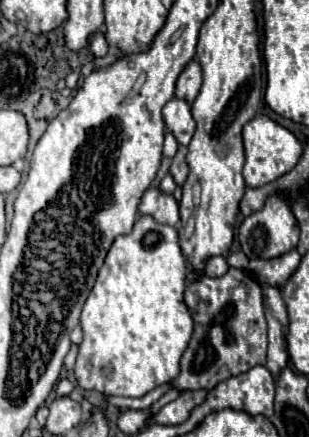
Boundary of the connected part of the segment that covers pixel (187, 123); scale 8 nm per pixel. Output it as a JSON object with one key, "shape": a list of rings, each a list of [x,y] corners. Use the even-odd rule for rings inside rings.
{"shape":[[[171,98],[163,106],[163,120],[167,130],[173,132],[173,136],[177,138],[177,142],[187,146],[187,142],[191,140],[191,134],[195,132],[195,120],[191,116],[189,102],[181,98]]]}

